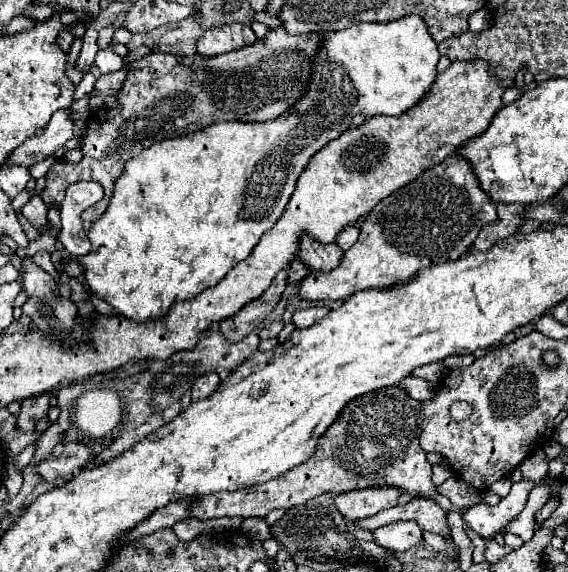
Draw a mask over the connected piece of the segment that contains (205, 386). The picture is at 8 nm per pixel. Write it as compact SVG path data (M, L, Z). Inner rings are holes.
M205 374L203 378L197 378L193 384L193 400L203 400L209 398L219 386L219 376L217 374Z

